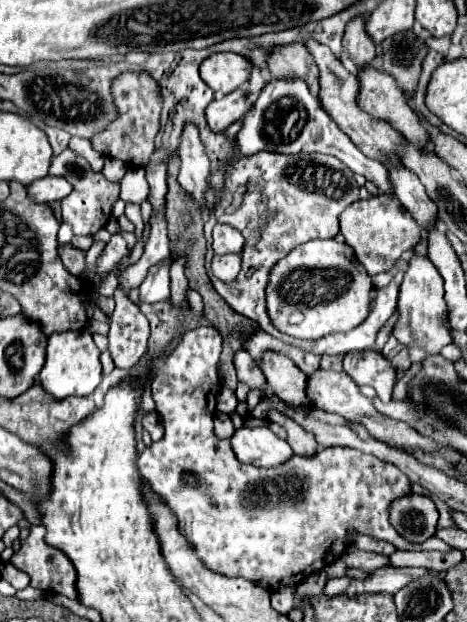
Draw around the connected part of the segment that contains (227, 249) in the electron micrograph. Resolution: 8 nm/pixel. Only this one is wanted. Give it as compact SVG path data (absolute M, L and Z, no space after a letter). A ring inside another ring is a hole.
M216 224L212 248L214 254L240 254L244 248L244 236L228 224Z

